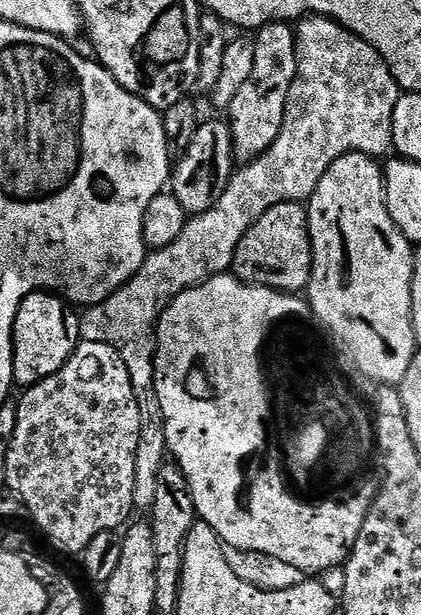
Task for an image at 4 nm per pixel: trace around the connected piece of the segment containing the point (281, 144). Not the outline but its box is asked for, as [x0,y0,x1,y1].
[78,16,400,507]

